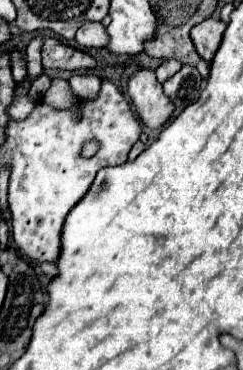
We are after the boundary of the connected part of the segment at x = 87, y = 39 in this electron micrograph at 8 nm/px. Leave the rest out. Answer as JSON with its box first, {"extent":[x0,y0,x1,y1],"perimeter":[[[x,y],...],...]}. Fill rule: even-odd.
{"extent":[75,22,109,48],"perimeter":[[[85,22],[77,34],[75,40],[81,48],[101,48],[107,46],[109,42],[109,34],[107,34],[107,26],[101,22]]]}

